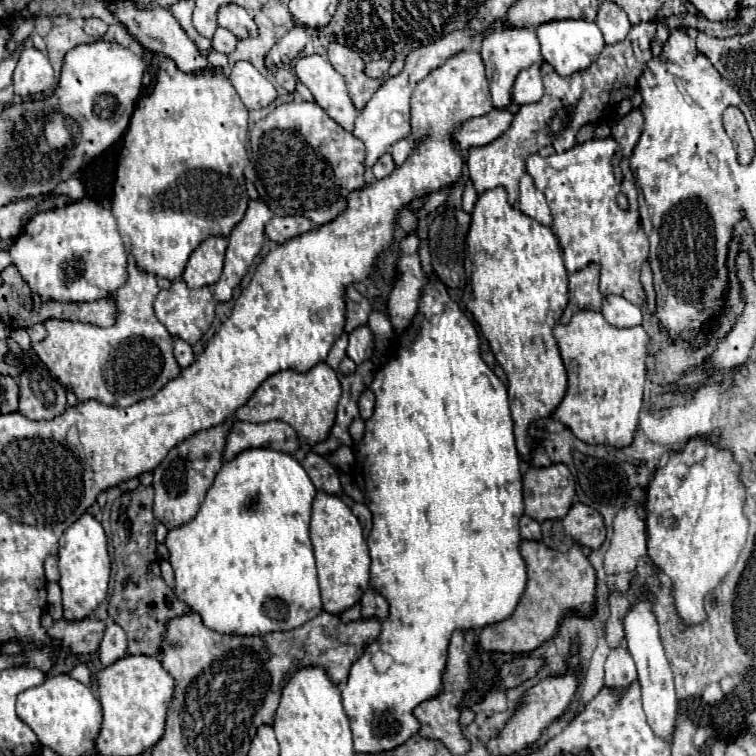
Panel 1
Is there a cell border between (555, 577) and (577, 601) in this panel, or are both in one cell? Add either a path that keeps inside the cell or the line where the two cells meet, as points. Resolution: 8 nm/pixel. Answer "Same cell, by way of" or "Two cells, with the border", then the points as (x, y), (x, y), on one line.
Same cell, by way of (560, 595)

